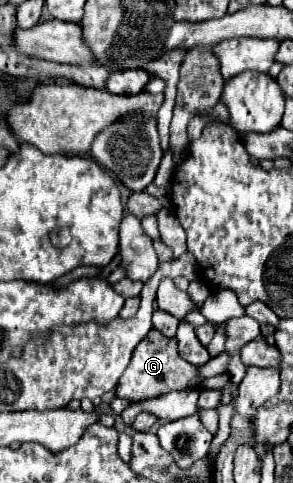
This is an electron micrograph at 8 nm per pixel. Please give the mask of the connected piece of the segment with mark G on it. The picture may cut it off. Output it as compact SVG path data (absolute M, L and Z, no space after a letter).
M157 309L153 313L153 327L157 331L151 329L149 337L145 337L145 341L141 341L141 345L137 345L137 349L133 349L129 369L123 373L123 377L121 377L121 381L115 389L117 397L127 399L127 401L145 401L145 399L151 399L151 397L167 395L171 391L187 389L189 381L197 377L197 367L187 363L185 359L181 359L177 355L177 343L173 341L177 325L179 325L179 319L175 319L169 313L165 313L161 309Z

